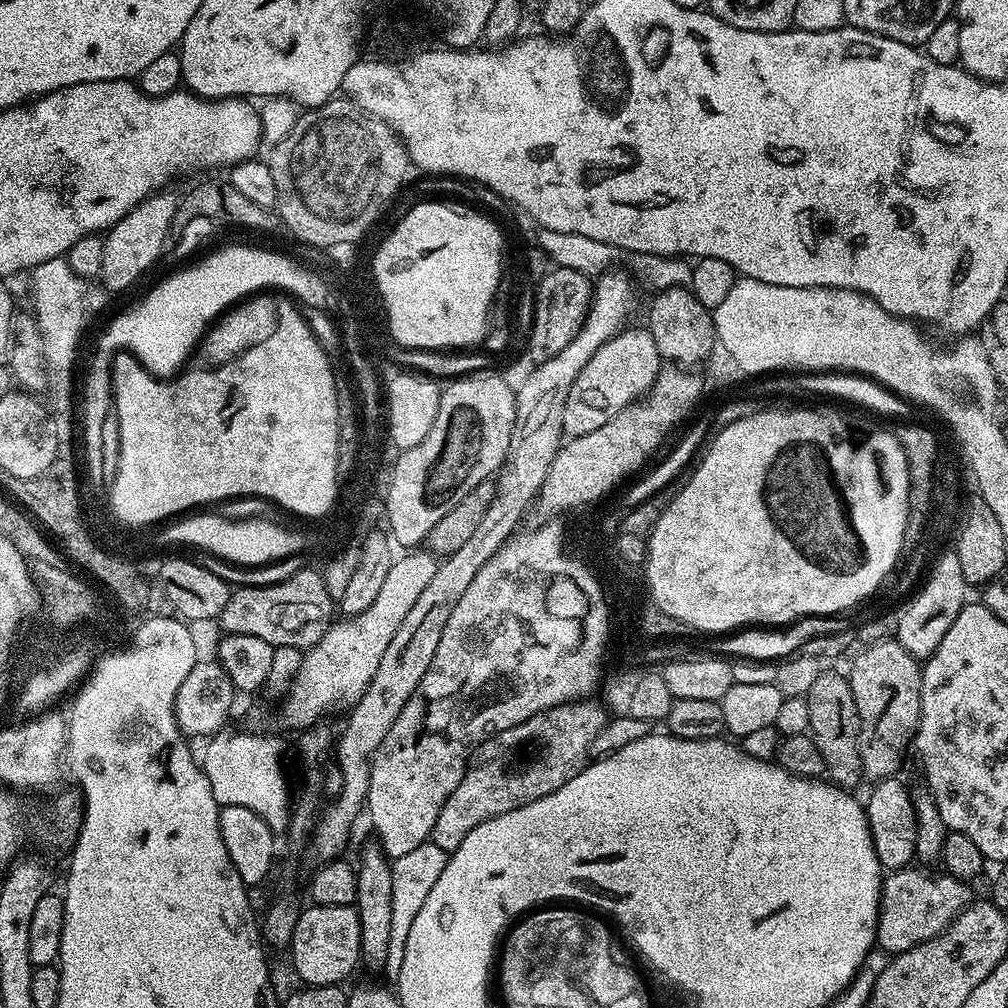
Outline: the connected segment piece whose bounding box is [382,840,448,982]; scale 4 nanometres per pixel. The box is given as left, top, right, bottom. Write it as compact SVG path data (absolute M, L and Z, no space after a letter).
M431 840L423 843L422 846L410 850L409 853L397 856L393 859L391 886L393 887L393 910L390 914L390 935L387 947L386 962L382 974L392 980L399 981L402 961L405 957L406 940L409 938L410 930L415 927L417 915L423 912L425 900L431 896L435 882L438 882L439 875L445 869L448 861L448 854Z

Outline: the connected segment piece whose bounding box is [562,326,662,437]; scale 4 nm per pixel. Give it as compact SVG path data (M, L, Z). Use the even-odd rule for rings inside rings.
M629 326L610 342L606 342L582 366L582 374L574 378L574 386L570 386L570 394L566 394L566 410L562 410L562 426L569 437L590 434L600 426L609 422L624 407L630 406L647 394L658 378L662 369L662 361L658 354L658 346L654 346L654 338L647 327Z

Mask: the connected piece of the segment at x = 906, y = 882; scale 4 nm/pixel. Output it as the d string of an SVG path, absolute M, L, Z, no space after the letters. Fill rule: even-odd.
M909 866L889 871L883 877L880 890L880 918L876 922L876 944L884 947L888 954L905 952L938 934L942 934L962 914L974 896L967 883L957 876L941 874L939 871L929 870L924 866Z

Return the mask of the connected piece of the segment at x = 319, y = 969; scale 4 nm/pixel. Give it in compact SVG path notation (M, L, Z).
M352 904L318 905L303 909L294 926L290 953L292 968L308 986L339 985L361 963L360 916Z

